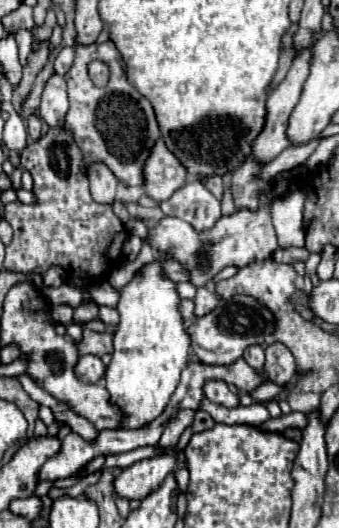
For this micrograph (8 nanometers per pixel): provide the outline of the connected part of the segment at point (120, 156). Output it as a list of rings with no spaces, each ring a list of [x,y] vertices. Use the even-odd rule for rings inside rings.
[[[112,41],[106,43],[92,43],[92,45],[78,45],[76,47],[76,59],[70,67],[70,71],[64,75],[68,83],[68,99],[70,99],[70,109],[66,113],[66,127],[70,129],[74,141],[84,153],[84,171],[90,163],[100,161],[110,167],[110,171],[124,183],[124,185],[142,185],[142,161],[150,155],[150,149],[154,147],[154,141],[160,137],[160,129],[154,117],[154,109],[148,99],[144,99],[128,81],[124,73],[124,61],[120,57],[120,51]],[[94,59],[102,59],[110,67],[110,81],[106,87],[96,87],[96,85],[76,85],[76,79],[88,77],[88,63]]]

